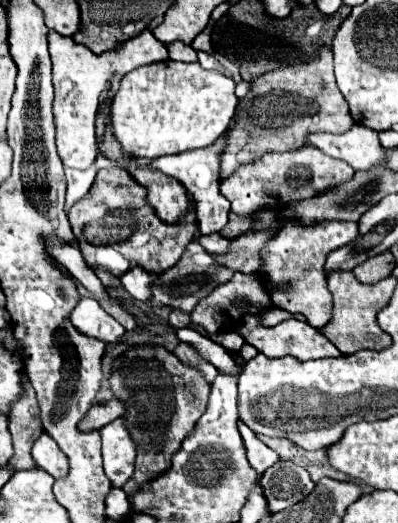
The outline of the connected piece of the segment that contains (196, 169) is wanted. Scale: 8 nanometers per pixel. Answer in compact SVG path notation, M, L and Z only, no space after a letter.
M219 137L211 147L197 149L197 151L185 151L181 155L169 155L169 157L149 161L149 167L153 171L161 171L169 177L175 177L179 183L185 185L185 189L189 191L189 195L195 201L197 225L199 225L199 233L203 233L203 235L221 231L227 225L227 215L231 209L231 203L219 193L219 155L221 155L223 147L225 147L223 137Z

